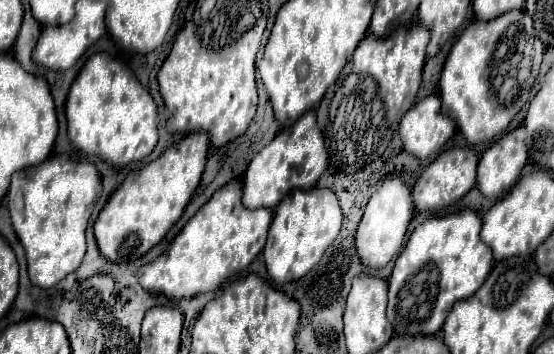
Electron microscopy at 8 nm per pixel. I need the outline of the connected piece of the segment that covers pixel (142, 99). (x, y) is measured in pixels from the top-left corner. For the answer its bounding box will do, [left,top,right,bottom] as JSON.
[66,54,158,168]

